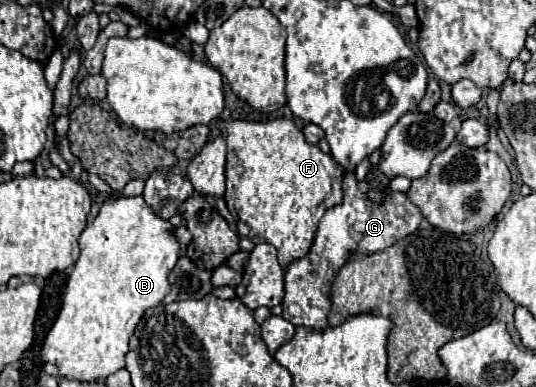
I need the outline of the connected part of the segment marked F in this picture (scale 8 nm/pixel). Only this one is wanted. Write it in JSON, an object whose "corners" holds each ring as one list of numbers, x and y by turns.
{"corners":[[273,119,273,121,231,121,227,127,227,191,225,201,229,211,237,219,237,233,251,239,253,243,273,243,279,253,281,267,287,267,291,261,301,259,309,253,319,219,323,213,341,203,341,179,343,169,331,161,331,155,323,153,317,145,305,141,303,131,291,119]]}

